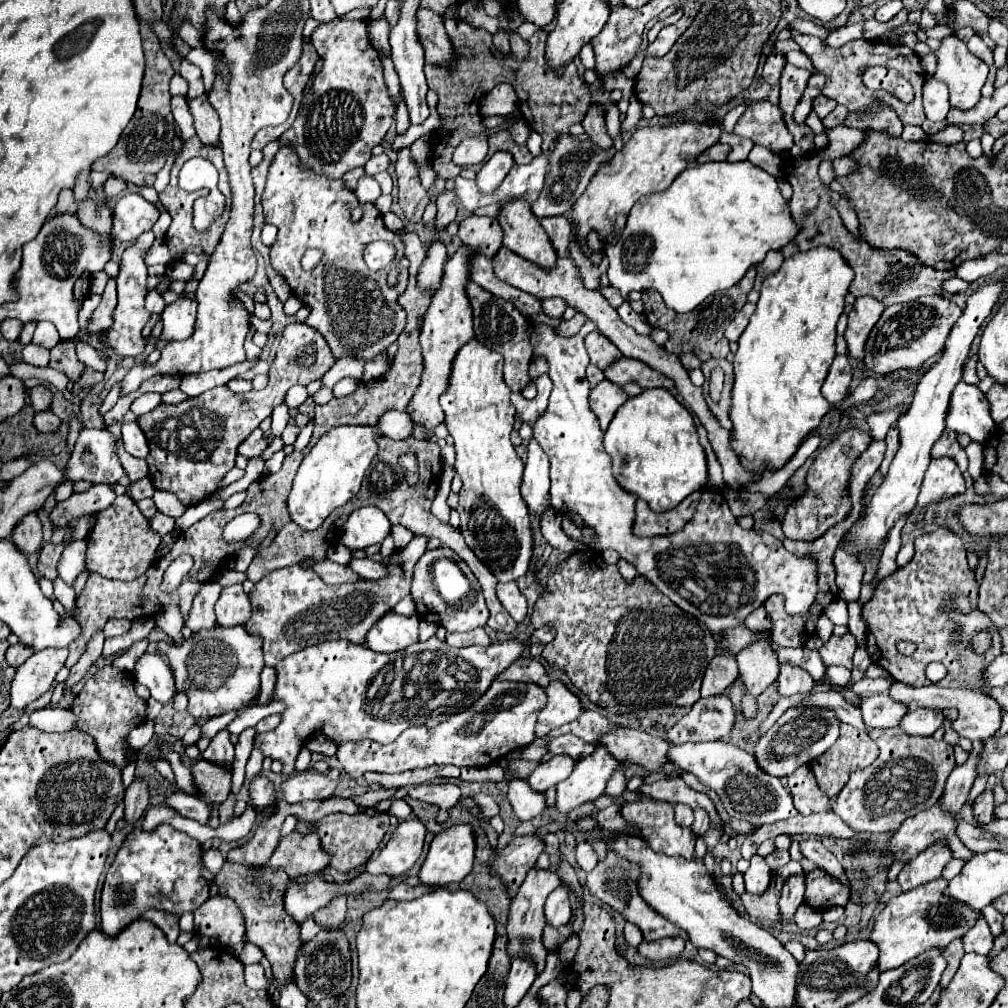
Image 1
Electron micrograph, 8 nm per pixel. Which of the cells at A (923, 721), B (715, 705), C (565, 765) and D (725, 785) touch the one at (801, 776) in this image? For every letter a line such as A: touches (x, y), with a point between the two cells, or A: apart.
A: apart
B: apart
C: apart
D: touches (792, 800)

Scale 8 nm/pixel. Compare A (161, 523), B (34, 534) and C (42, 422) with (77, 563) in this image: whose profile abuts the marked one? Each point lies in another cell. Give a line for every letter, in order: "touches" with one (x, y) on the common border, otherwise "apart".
A: apart
B: apart
C: apart

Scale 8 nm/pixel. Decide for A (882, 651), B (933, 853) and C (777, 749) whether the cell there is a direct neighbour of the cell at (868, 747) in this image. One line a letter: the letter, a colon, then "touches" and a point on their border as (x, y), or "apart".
A: apart
B: apart
C: touches (829, 747)

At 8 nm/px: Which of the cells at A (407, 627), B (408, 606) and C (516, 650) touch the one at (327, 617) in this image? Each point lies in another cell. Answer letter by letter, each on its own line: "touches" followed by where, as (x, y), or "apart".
A: touches (374, 624)
B: touches (399, 601)
C: touches (317, 643)

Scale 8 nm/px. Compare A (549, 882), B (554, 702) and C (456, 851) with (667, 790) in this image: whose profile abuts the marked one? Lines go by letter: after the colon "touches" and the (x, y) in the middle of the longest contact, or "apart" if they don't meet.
A: apart
B: apart
C: apart

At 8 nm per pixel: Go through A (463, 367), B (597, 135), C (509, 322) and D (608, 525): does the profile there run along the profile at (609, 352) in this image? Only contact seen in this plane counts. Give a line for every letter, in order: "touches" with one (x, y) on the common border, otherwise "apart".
A: apart
B: apart
C: apart
D: touches (584, 344)

